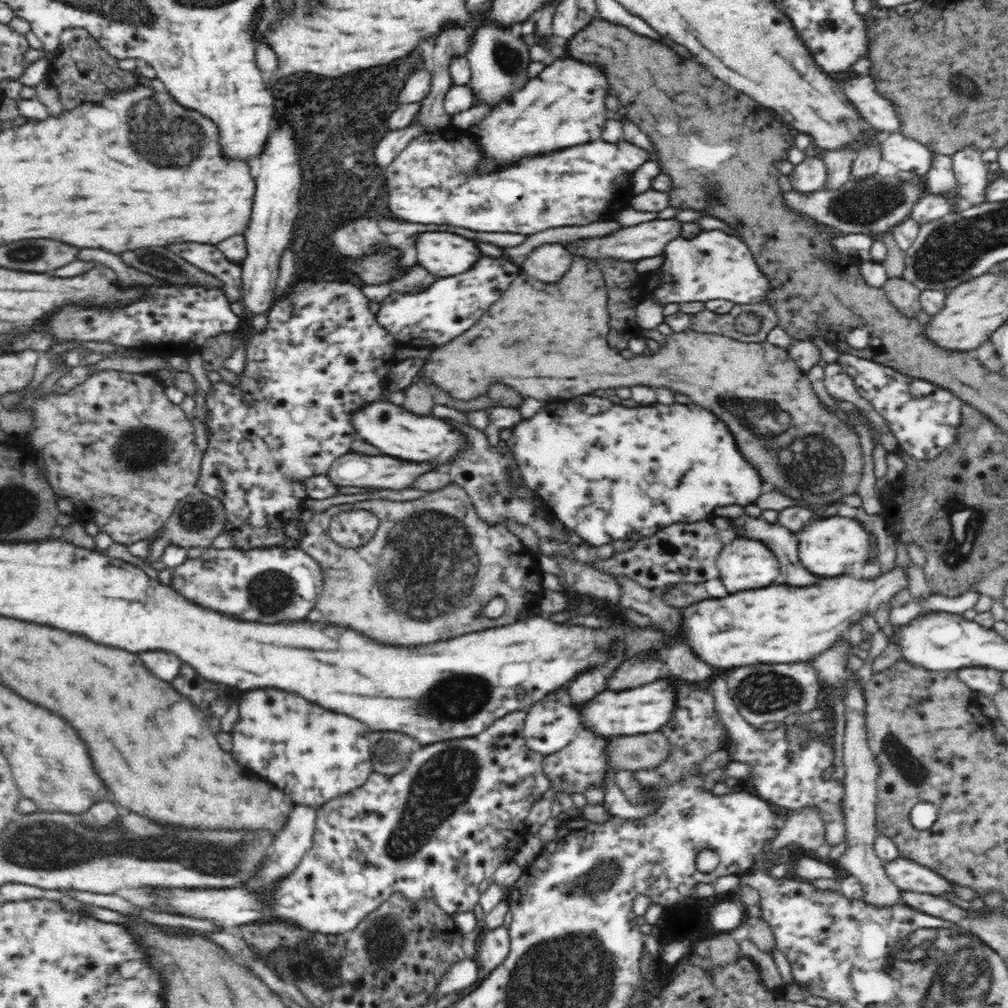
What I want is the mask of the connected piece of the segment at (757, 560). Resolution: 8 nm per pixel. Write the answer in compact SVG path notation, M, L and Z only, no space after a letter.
M748 537L733 538L734 542L724 546L716 560L720 578L728 592L734 594L772 584L780 574L776 556L762 542Z

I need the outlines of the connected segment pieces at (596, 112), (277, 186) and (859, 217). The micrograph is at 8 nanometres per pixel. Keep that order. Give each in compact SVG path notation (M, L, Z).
M569 55L548 64L534 80L530 79L524 88L512 92L508 100L500 102L477 125L472 125L468 130L472 132L472 136L476 136L476 144L482 153L475 170L488 174L498 168L512 166L514 162L518 162L518 158L536 156L542 152L558 152L578 145L586 147L592 142L599 142L607 119L605 100L610 92L610 84L604 71L596 65L576 61Z
M280 126L276 132L268 138L264 152L258 158L258 166L252 168L252 176L256 178L256 198L252 208L252 220L248 226L246 236L247 257L240 264L242 267L242 296L241 304L244 305L243 317L250 320L258 314L266 315L273 304L274 289L278 280L278 268L280 258L292 234L294 220L300 212L298 202L298 188L302 182L302 171L300 171L300 159L295 141L292 140L291 126Z
M902 171L885 178L874 174L869 178L854 180L850 176L848 182L836 190L823 187L808 194L792 190L782 193L781 196L792 213L806 215L843 234L867 235L871 232L890 232L898 223L910 218L913 207L927 191L924 179L920 179L914 172Z

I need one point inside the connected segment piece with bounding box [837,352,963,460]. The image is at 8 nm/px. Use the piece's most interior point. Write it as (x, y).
(923, 417)

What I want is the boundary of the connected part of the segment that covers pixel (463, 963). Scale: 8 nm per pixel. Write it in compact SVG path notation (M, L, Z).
M466 957L456 964L452 964L442 976L440 984L436 986L436 990L430 998L440 1002L447 994L456 994L460 990L468 990L468 988L472 988L472 984L476 986L478 984L478 968L478 961Z

